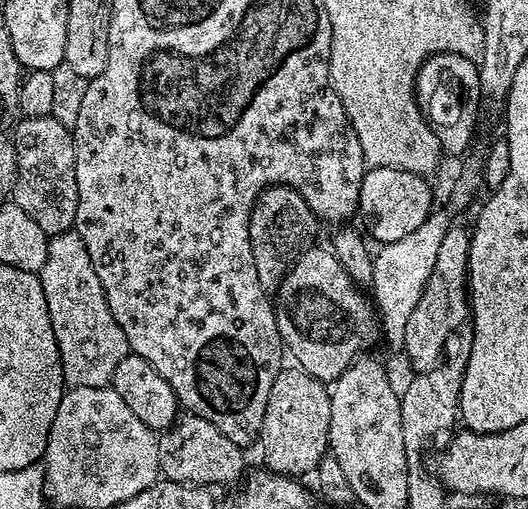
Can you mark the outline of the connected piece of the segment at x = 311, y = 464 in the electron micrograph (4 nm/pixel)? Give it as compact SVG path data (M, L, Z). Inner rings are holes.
M281 368L270 387L270 400L258 439L264 445L263 465L274 473L289 476L310 475L329 453L330 390L325 383L299 368Z

